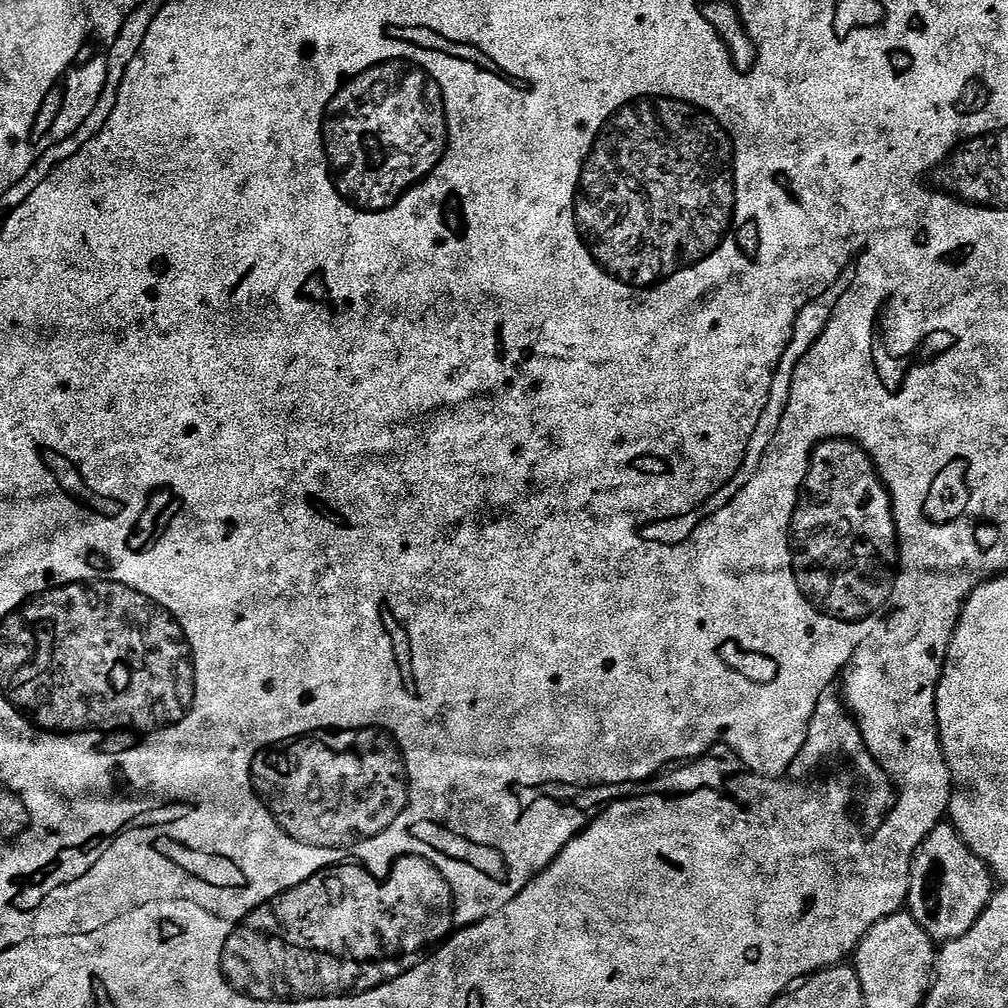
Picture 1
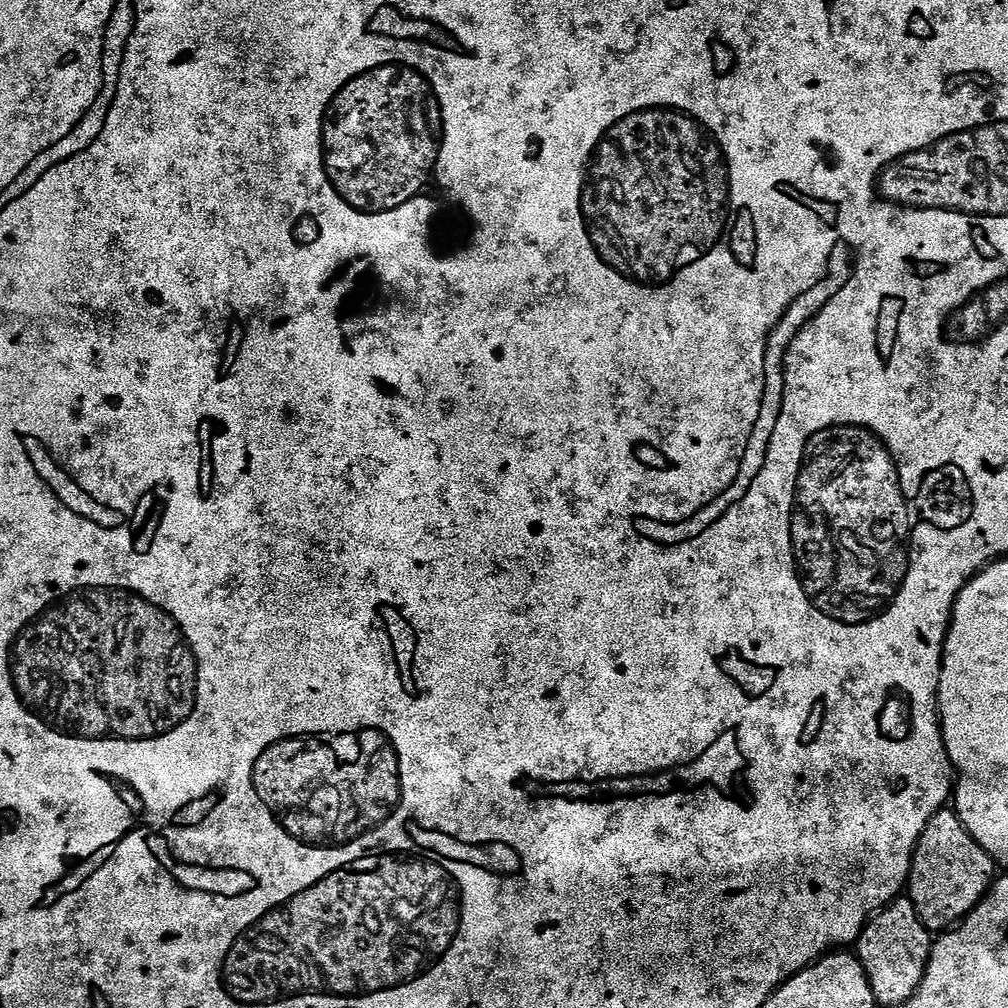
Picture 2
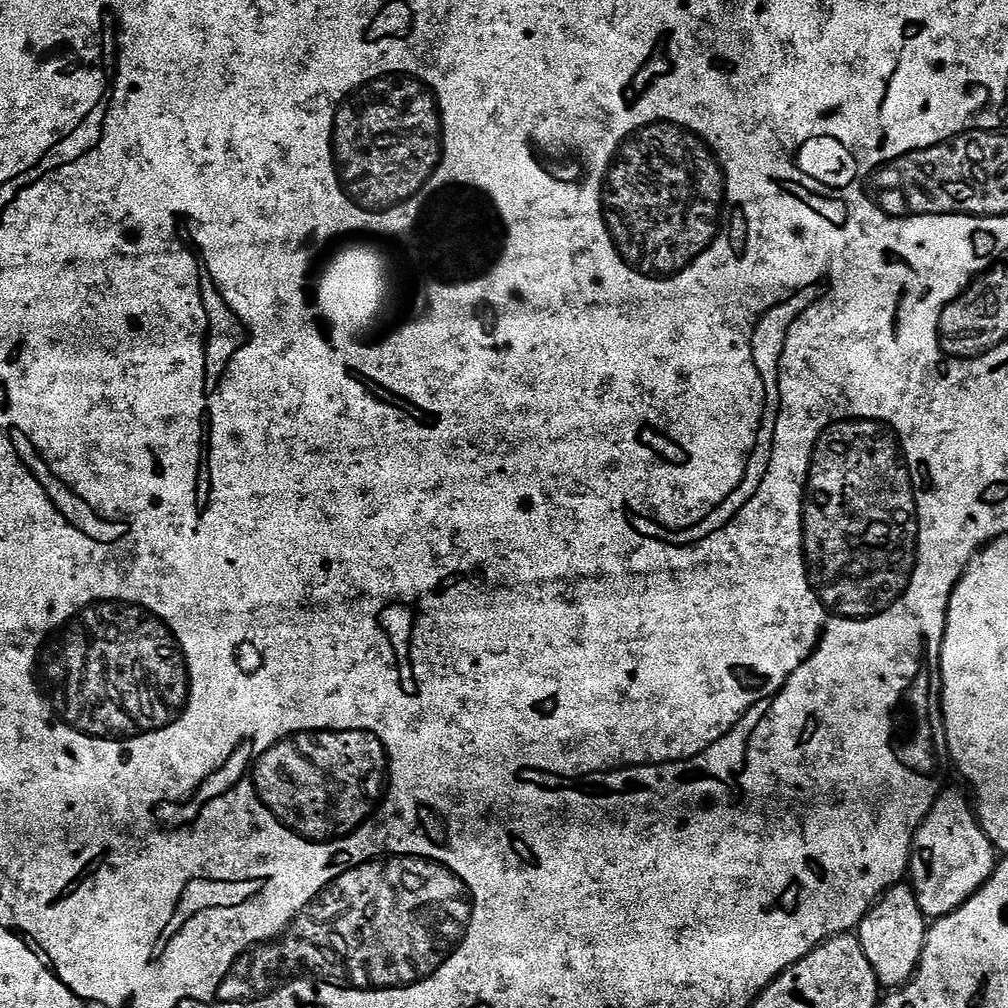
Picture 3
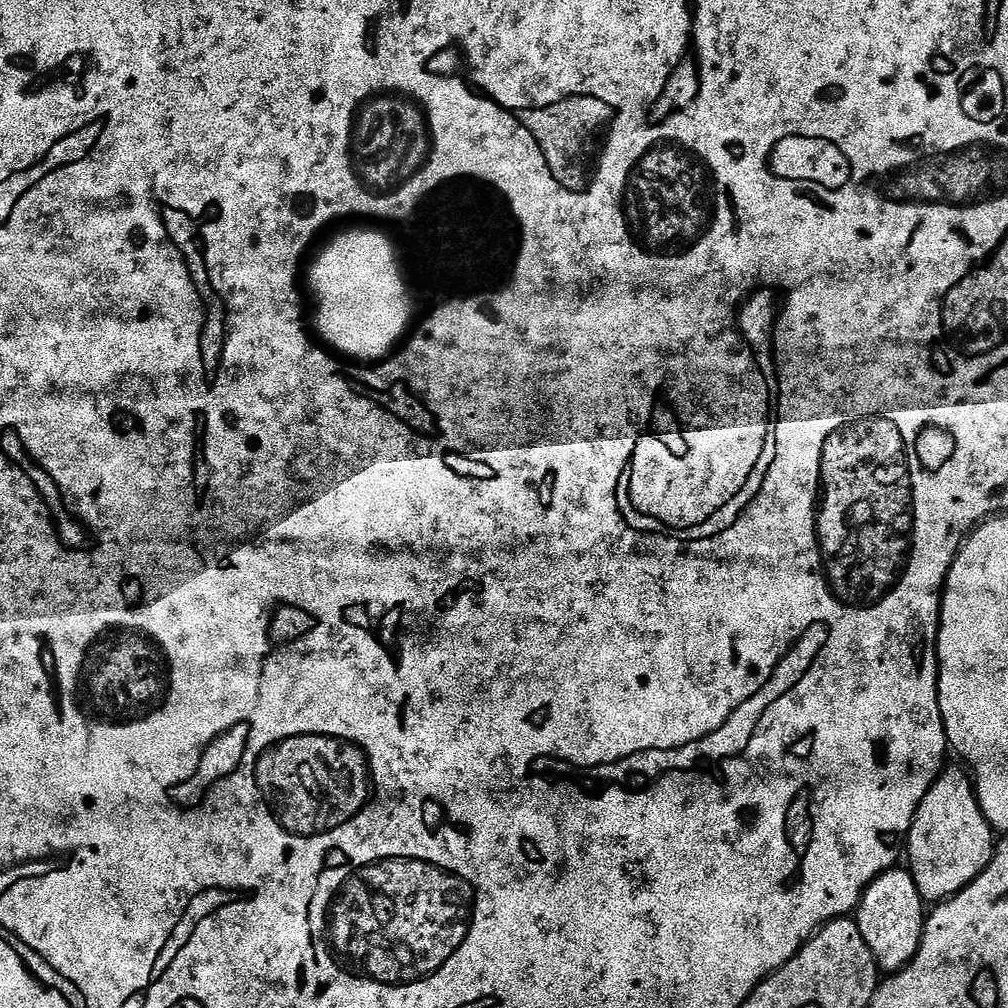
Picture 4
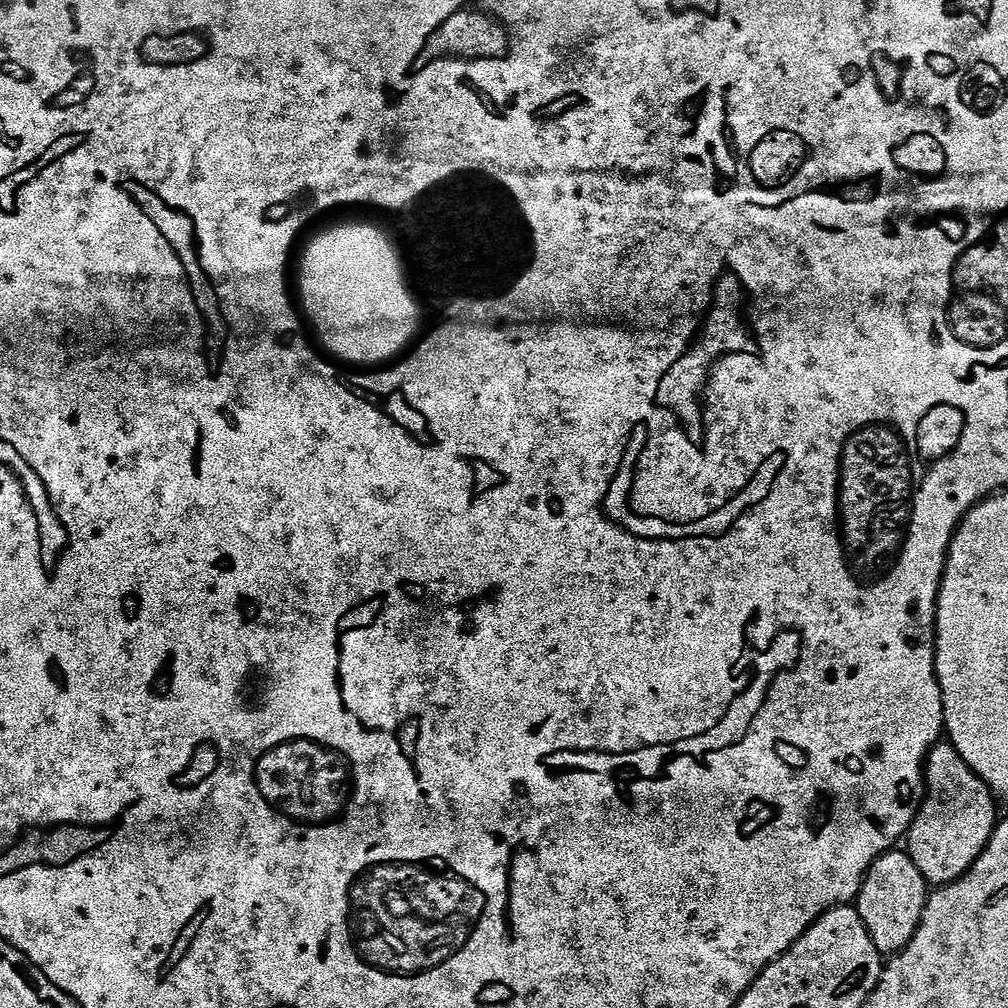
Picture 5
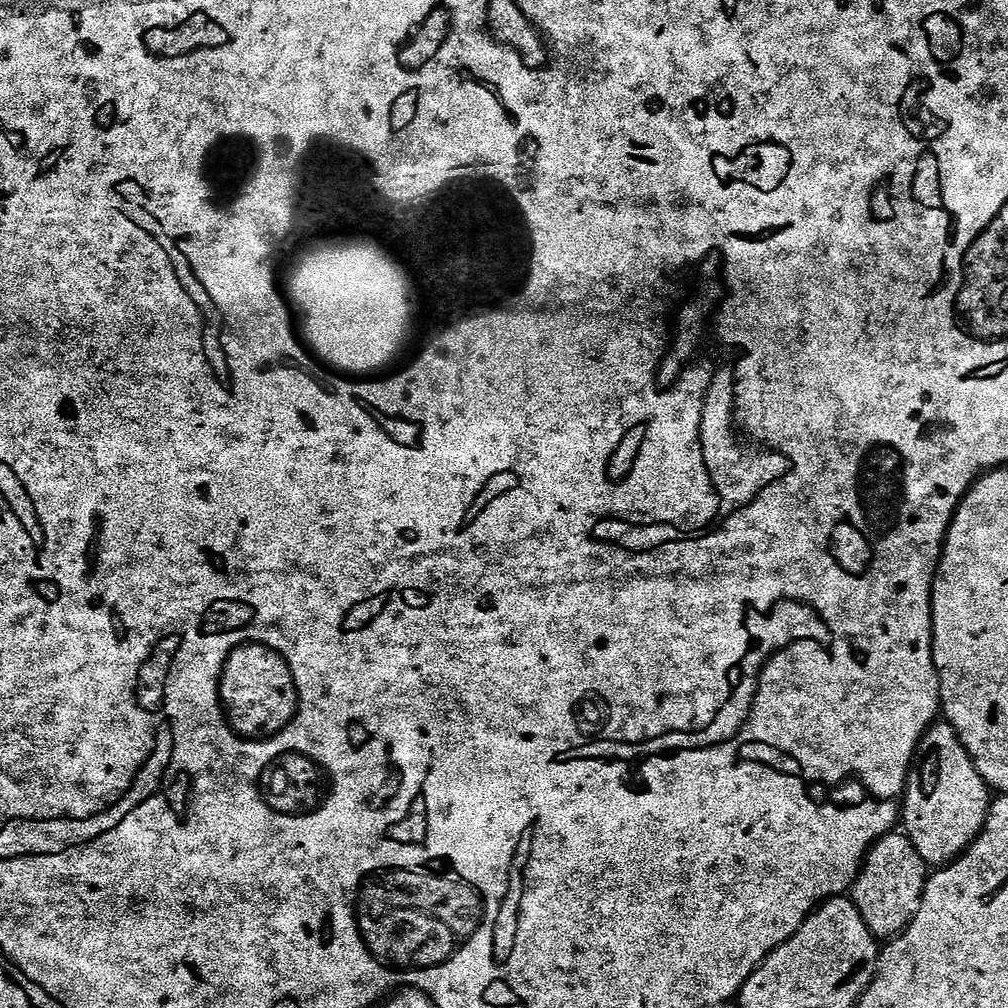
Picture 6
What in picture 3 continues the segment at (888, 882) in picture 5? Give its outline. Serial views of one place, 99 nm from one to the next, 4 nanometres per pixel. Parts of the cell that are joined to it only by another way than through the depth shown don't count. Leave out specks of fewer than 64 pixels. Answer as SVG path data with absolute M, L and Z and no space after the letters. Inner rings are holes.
M904 882L888 889L864 915L858 929L860 945L866 958L870 958L870 966L874 966L877 980L885 989L899 989L911 980L916 969L920 967L928 929L926 917L916 901L916 893Z

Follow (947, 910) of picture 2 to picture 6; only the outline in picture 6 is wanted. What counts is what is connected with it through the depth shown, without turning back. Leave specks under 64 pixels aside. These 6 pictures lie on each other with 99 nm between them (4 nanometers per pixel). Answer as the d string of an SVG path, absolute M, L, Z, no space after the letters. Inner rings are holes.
M937 722L916 748L902 797L902 832L929 866L953 863L984 828L990 807L988 783L978 774L970 754L952 725Z

